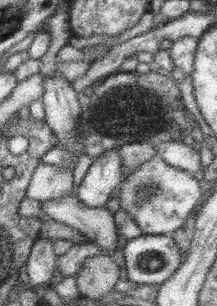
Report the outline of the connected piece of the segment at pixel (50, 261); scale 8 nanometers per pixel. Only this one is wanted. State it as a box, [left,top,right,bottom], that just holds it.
[24,237,57,289]

